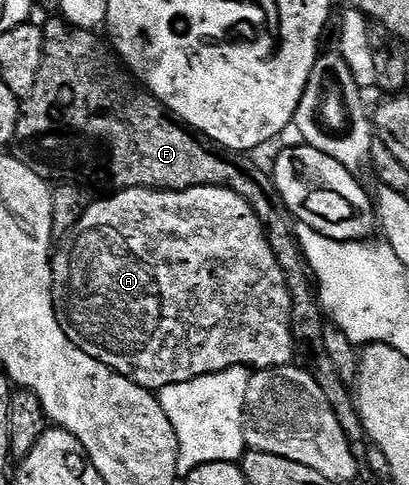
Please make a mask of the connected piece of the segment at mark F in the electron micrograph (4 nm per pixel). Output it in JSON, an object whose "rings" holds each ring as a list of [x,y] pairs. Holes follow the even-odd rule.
{"rings":[[[55,16],[48,23],[43,23],[42,29],[44,31],[44,55],[42,56],[42,68],[38,72],[38,80],[34,84],[34,92],[30,92],[30,96],[23,99],[20,108],[20,118],[24,122],[22,128],[17,128],[16,131],[20,133],[20,146],[18,146],[18,156],[16,159],[22,164],[26,164],[26,168],[30,168],[30,172],[34,172],[38,177],[43,178],[49,184],[72,184],[91,188],[97,186],[98,189],[104,190],[100,192],[115,192],[118,190],[133,190],[141,186],[147,190],[188,190],[191,186],[224,186],[228,190],[233,190],[238,196],[242,196],[254,208],[254,212],[262,220],[264,231],[268,237],[270,248],[274,252],[274,256],[278,260],[278,264],[284,273],[286,280],[286,288],[290,292],[290,332],[292,339],[296,345],[296,353],[299,361],[302,363],[304,369],[310,372],[310,376],[314,376],[314,380],[318,380],[318,388],[322,388],[322,393],[326,395],[326,400],[330,400],[330,404],[334,408],[334,416],[338,416],[338,424],[342,424],[342,432],[346,432],[348,441],[353,444],[360,444],[365,441],[366,435],[364,432],[364,425],[360,419],[360,411],[357,410],[354,401],[353,391],[350,389],[349,383],[342,380],[342,376],[338,376],[338,368],[334,368],[334,360],[330,360],[329,354],[326,352],[326,332],[324,327],[326,325],[326,315],[320,304],[320,295],[318,287],[314,281],[312,269],[308,266],[308,258],[304,255],[302,244],[298,240],[298,232],[296,231],[297,220],[296,217],[290,212],[290,208],[286,208],[286,204],[282,200],[282,196],[278,192],[275,181],[267,169],[259,170],[254,163],[251,162],[251,157],[245,156],[243,153],[227,150],[226,147],[220,146],[214,140],[207,138],[202,132],[193,130],[191,126],[184,125],[179,118],[175,117],[168,111],[163,104],[158,101],[151,92],[143,89],[139,82],[132,77],[131,73],[122,65],[119,58],[116,56],[115,50],[99,33],[91,30],[78,30],[75,26],[69,26],[64,21],[63,17]],[[36,116],[48,116],[48,124],[44,130],[36,130],[34,128],[34,120]]]}

